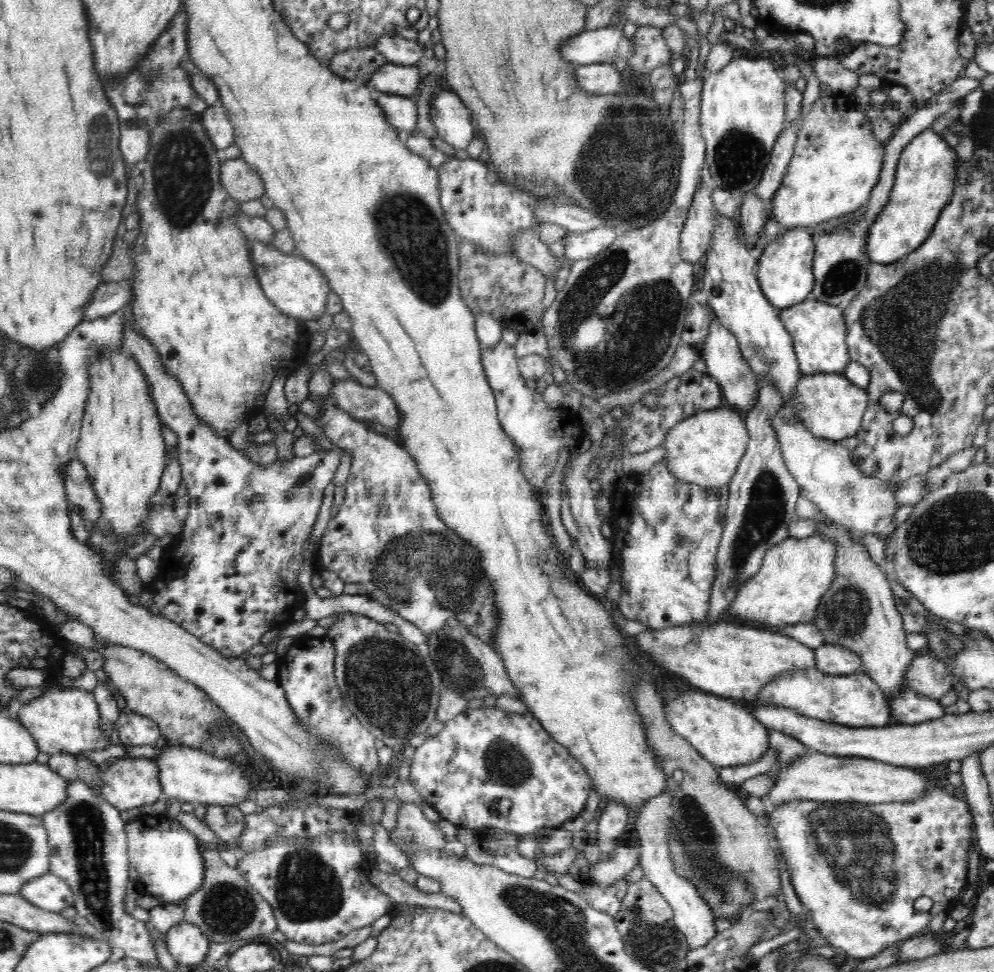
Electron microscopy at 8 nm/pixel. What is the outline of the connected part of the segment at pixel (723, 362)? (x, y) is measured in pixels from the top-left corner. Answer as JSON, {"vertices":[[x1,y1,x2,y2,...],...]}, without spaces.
{"vertices":[[715,314,712,315,710,332,701,348,702,359,708,367,706,374,720,385,725,405,743,414,752,410,755,407,757,392,760,388,755,378,758,375,752,373,752,367,743,359,738,340,718,321]]}

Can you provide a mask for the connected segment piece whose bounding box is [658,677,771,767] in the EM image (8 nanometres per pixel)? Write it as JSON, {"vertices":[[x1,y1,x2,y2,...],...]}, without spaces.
{"vertices":[[672,678,663,679,658,694,664,703,664,713,672,729,676,734,684,737,708,762,716,767,740,766,744,764,752,764,758,762,766,752,769,745,770,737,768,737,768,729,760,724,738,700,732,700,728,697,720,697,711,693,706,693,701,689,691,687,686,693,678,691,674,687]]}

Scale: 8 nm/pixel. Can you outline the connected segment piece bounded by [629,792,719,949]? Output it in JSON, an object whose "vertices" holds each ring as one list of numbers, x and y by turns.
{"vertices":[[664,792,656,798,650,798,638,812,636,821,629,828,636,832,640,840,639,865,642,866,643,874,672,906,674,912,674,924,680,932,684,933,690,949,695,949,712,940,717,935,719,924,706,901,702,899,692,882,684,880,676,873,674,861,672,861,669,839,671,838,670,822,671,797]]}

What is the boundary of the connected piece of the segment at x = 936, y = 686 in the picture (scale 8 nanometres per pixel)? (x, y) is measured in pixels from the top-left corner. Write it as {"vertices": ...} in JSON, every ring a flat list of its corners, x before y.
{"vertices":[[929,651,916,652,904,676,905,686,932,700,939,701,953,688,953,675]]}

